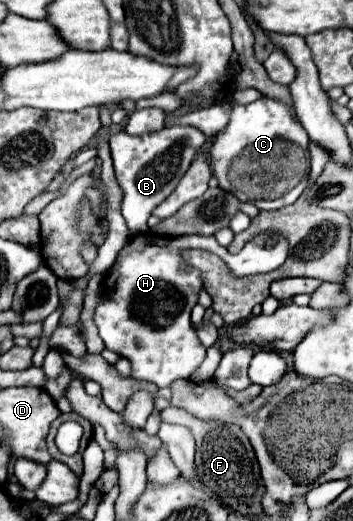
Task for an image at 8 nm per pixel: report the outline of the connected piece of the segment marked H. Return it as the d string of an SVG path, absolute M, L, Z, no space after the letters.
M145 234L133 236L117 254L115 264L111 268L111 276L107 272L103 280L103 298L105 302L99 302L93 314L93 322L99 330L101 340L105 342L105 348L117 352L119 356L127 358L133 364L133 378L147 380L157 384L159 388L167 388L171 382L179 378L189 378L191 372L203 362L205 358L205 346L199 342L195 328L191 324L191 308L197 304L197 296L203 288L201 274L195 268L189 268L179 252L181 248L199 248L207 252L217 252L223 256L227 250L217 244L213 236L157 236L149 234L145 242Z

